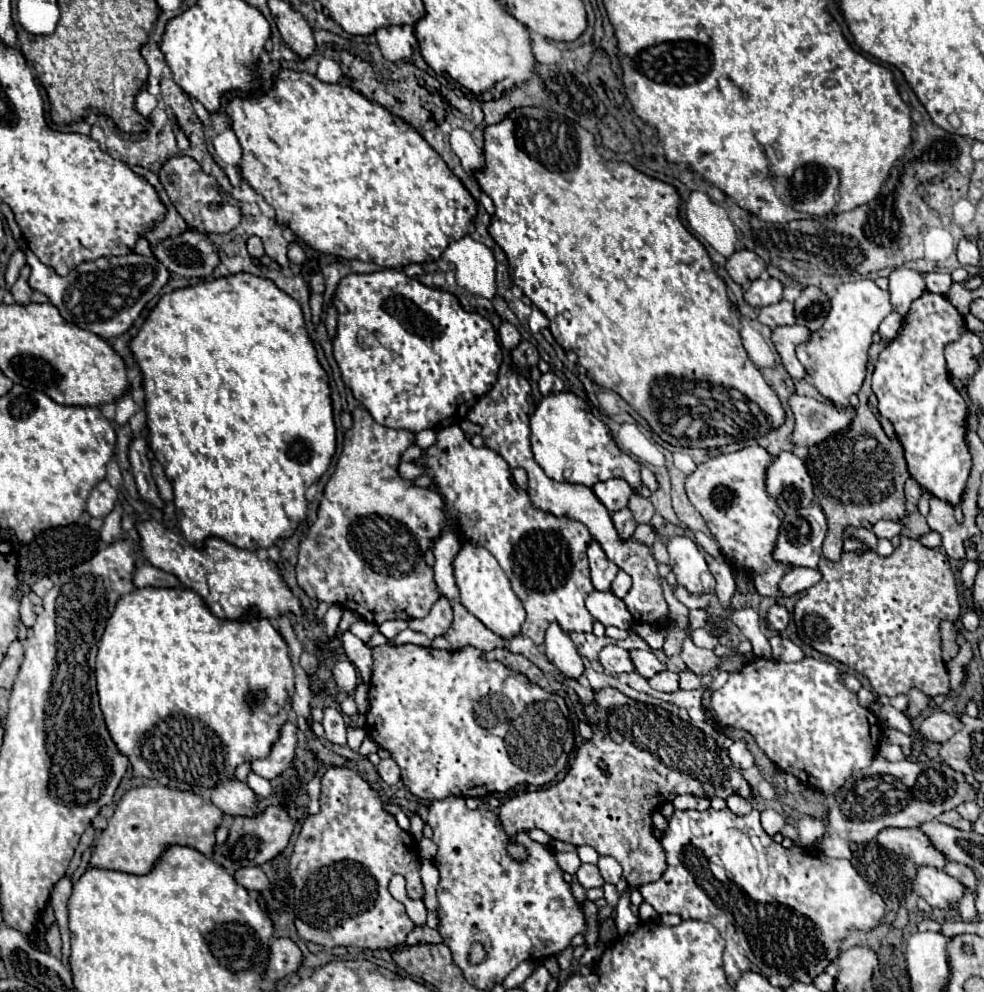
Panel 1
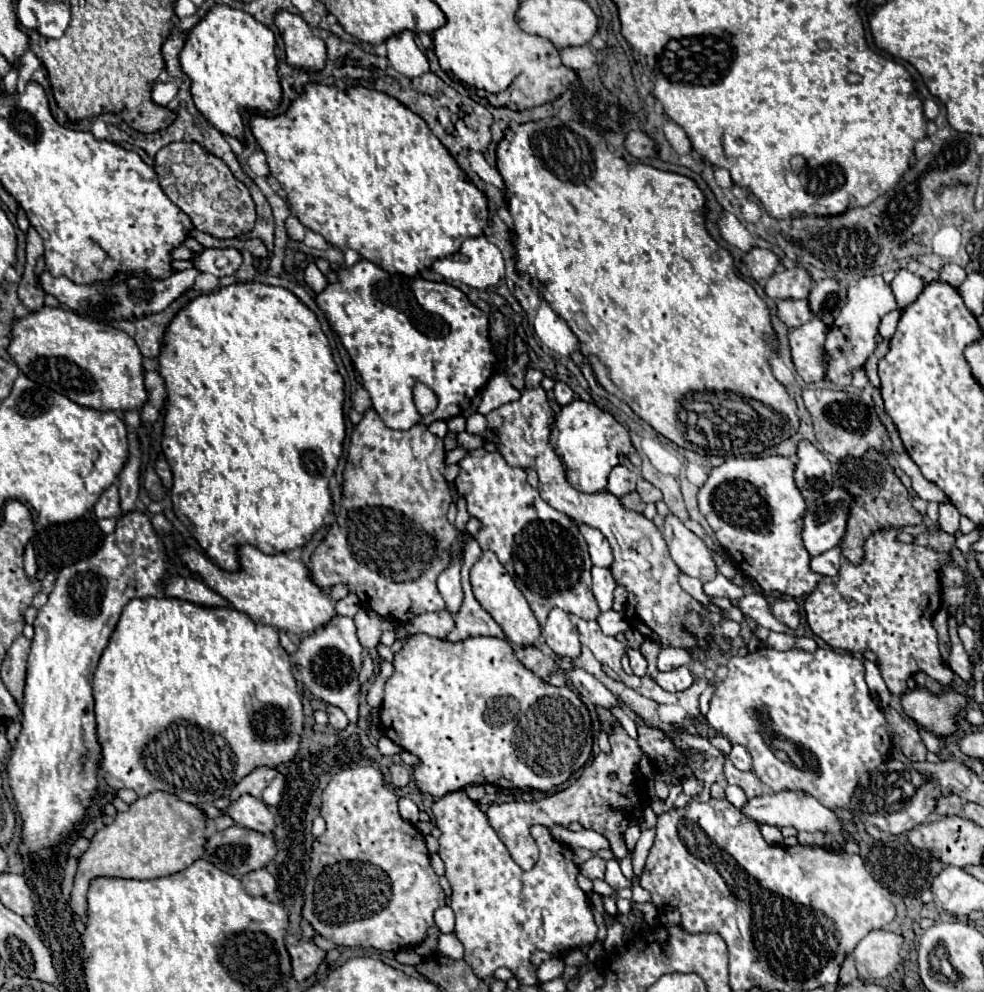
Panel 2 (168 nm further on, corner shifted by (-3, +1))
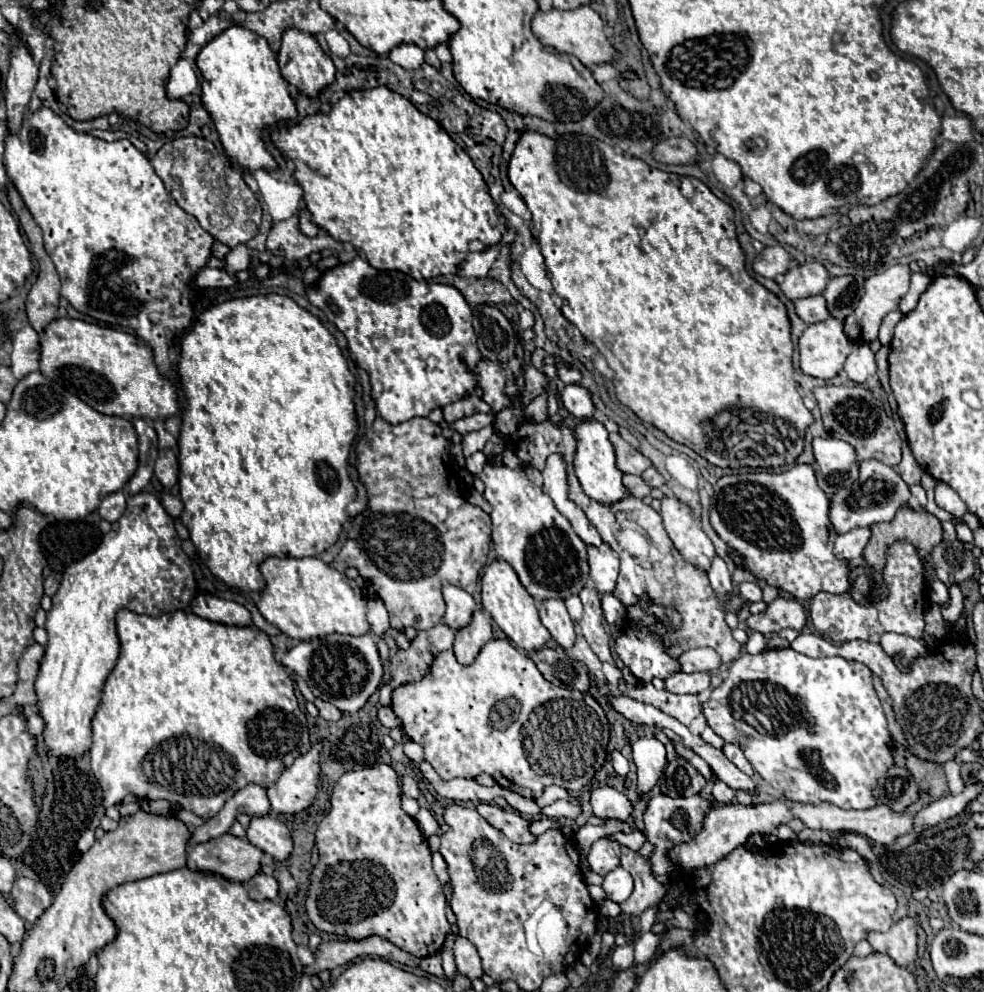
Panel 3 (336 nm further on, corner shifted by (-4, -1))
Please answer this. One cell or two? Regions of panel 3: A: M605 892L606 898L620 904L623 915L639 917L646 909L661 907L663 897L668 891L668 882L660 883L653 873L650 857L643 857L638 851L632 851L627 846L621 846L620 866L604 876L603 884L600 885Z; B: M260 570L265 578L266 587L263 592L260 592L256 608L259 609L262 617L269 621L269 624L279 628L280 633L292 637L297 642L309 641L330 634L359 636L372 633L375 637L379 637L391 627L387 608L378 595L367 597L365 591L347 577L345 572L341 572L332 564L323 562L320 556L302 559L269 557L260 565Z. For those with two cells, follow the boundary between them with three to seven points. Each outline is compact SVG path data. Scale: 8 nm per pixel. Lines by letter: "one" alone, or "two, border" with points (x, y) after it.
A: two, border (620, 866), (631, 875), (633, 880), (631, 893), (620, 904)
B: two, border (367, 597), (366, 618), (372, 632)

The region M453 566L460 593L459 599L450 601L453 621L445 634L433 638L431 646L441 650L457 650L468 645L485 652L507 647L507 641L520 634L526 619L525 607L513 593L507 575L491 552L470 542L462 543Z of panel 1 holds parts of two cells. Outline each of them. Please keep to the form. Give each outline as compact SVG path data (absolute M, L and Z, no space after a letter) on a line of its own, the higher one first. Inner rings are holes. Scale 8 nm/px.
M463 542L461 550L453 561L453 566L461 604L471 614L477 616L489 630L501 636L506 642L513 639L514 636L518 636L526 619L525 607L513 593L507 575L493 554L482 546Z
M460 599L450 601L454 617L445 634L433 638L431 646L441 650L457 650L464 646L475 646L482 651L507 647L505 639L489 630L477 616L471 614Z

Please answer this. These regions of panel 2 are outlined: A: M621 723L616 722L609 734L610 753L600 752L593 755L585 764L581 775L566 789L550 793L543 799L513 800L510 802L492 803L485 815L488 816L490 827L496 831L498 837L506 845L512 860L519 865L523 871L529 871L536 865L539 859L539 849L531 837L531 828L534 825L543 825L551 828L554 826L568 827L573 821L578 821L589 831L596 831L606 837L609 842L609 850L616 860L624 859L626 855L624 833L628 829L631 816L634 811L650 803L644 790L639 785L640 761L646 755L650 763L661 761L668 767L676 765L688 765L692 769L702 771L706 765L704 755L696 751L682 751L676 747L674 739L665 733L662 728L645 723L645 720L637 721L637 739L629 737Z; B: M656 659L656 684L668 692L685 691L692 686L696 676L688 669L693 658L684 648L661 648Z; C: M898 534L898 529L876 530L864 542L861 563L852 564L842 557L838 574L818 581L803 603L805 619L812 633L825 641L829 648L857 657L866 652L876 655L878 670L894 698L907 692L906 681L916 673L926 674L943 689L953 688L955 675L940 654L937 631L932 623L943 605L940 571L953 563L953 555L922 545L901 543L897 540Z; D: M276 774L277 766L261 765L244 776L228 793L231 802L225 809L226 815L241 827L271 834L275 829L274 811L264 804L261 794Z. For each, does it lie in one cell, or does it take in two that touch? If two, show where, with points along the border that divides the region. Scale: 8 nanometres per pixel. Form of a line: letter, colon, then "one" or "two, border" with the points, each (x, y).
A: one
B: two, border (686, 666), (683, 665), (670, 670), (658, 671)
C: one
D: two, border (260, 798), (246, 792), (231, 800)

